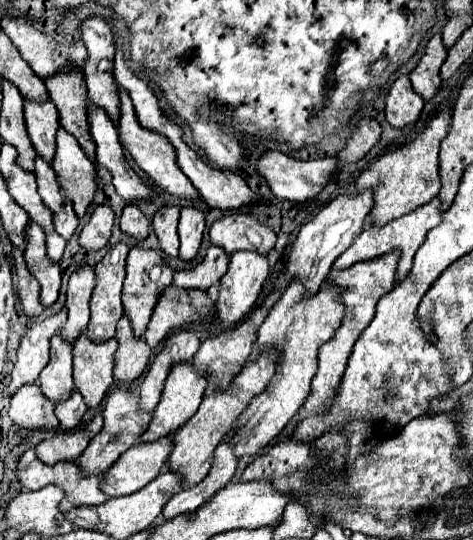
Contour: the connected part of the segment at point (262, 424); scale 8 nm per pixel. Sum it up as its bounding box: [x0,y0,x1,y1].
[235,279,345,455]

